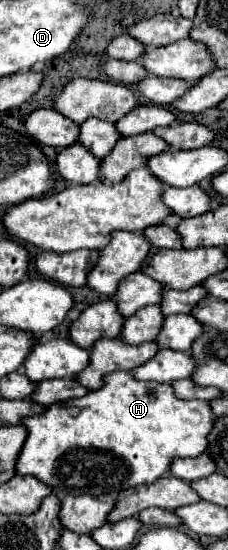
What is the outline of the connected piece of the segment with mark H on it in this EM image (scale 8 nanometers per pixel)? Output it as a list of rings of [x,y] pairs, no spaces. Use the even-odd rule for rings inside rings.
[[[120,371],[106,377],[106,385],[90,391],[86,397],[54,403],[44,407],[40,415],[22,419],[28,437],[16,461],[18,475],[34,475],[38,481],[50,485],[56,495],[118,495],[122,489],[136,485],[150,485],[168,471],[174,457],[196,457],[206,449],[206,435],[212,429],[212,413],[208,401],[176,399],[168,383],[136,381],[132,373]]]

